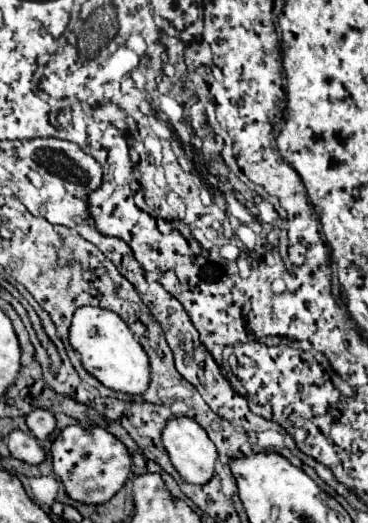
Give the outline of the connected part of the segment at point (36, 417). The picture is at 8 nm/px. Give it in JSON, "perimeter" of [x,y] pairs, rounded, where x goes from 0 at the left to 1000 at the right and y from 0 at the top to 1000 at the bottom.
{"perimeter":[[[98,780],[71,795],[71,815],[109,841],[120,841],[147,822],[147,811],[152,811],[152,803],[147,803],[141,788],[114,784],[114,780]]]}

